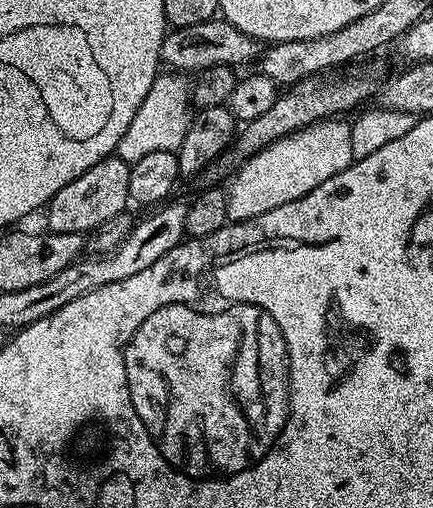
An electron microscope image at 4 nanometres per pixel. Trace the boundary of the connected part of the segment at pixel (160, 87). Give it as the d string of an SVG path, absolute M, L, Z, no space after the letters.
M160 73L152 81L152 89L148 89L148 97L136 109L136 117L132 117L132 125L124 137L120 137L117 158L133 164L140 157L148 157L148 153L173 151L175 153L184 145L184 133L188 133L192 118L192 83L182 73Z

